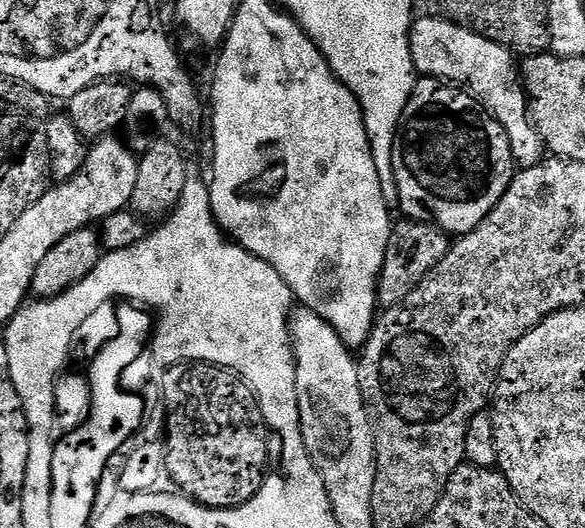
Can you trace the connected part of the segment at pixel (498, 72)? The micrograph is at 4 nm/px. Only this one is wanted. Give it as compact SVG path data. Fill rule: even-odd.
M422 16L410 28L410 59L419 75L453 84L465 91L477 105L479 102L486 109L485 117L498 122L499 128L506 133L510 141L509 157L519 167L535 166L543 161L542 140L530 123L528 99L520 83L516 62L513 62L515 59L507 47L465 30L463 26Z

